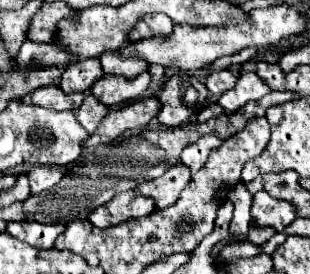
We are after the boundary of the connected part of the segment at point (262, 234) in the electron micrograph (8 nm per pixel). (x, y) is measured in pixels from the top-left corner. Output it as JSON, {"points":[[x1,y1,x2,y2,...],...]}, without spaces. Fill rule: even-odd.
{"points":[[250,220,250,232,248,232,248,240,252,244,264,244,266,240,270,240,276,234,276,230,272,226,256,226,254,220]]}

